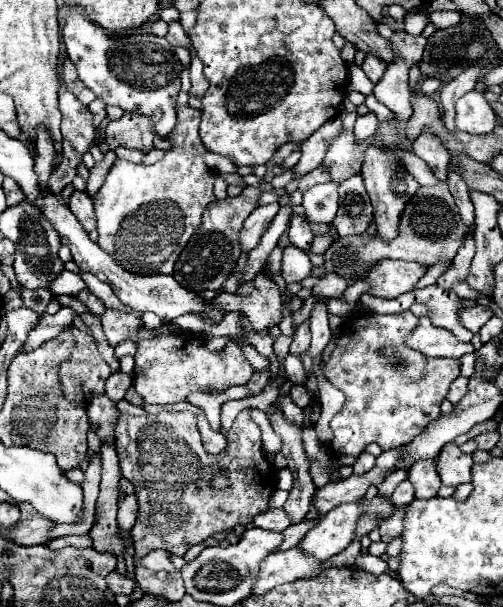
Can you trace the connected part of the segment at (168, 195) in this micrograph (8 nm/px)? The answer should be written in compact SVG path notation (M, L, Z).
M178 106L176 128L172 136L166 138L172 144L172 148L164 150L164 158L150 166L142 162L134 164L118 158L110 168L106 182L102 184L102 188L94 198L94 210L96 210L98 234L100 234L98 246L110 252L110 256L130 272L172 274L174 262L178 260L180 252L202 224L202 212L208 208L208 204L216 202L216 196L212 192L216 174L204 162L206 148L198 136L198 126L200 126L200 110L194 110L190 106Z

